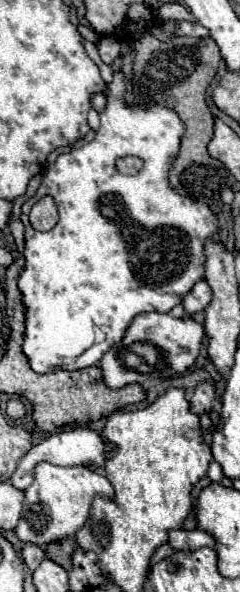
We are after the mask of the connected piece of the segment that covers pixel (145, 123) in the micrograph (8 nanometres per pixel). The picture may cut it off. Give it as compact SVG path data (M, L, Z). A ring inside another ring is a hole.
M115 71L113 73L113 81L107 85L109 93L107 93L107 107L103 109L101 113L101 129L95 133L95 139L85 143L83 147L79 149L73 149L69 153L63 153L57 157L57 161L53 165L49 165L45 169L45 175L43 175L43 181L39 185L39 189L35 191L33 197L29 197L25 203L23 203L23 211L21 211L21 221L23 225L27 227L25 229L25 271L21 273L21 279L19 279L19 289L23 293L23 301L25 301L25 317L27 317L27 327L25 327L25 355L29 357L31 361L31 367L39 373L45 373L47 369L53 369L53 367L61 367L63 365L69 365L69 371L75 371L83 369L83 367L91 367L95 363L99 363L99 359L113 347L117 345L123 337L125 337L125 331L127 327L131 325L131 321L141 315L141 313L151 313L151 311L157 311L157 313L169 313L175 305L179 305L183 301L183 297L193 289L193 285L197 281L203 279L203 273L205 273L205 241L207 239L215 239L217 233L219 233L219 227L217 227L217 215L211 211L209 205L205 203L199 203L195 199L189 199L189 197L183 197L179 195L177 191L171 189L169 185L169 169L179 153L179 145L181 145L181 137L185 133L185 125L183 121L179 119L179 115L165 107L165 105L159 105L159 103L147 103L147 105L127 105L123 95L125 95L125 75L123 71ZM127 155L133 155L133 157L139 157L143 159L143 167L139 169L137 175L133 177L127 177L127 175L121 175L117 169L115 169L115 161L119 157L127 157ZM43 195L53 195L55 201L57 201L57 209L59 209L59 223L47 231L47 233L41 233L41 231L35 231L29 223L29 211L31 207L43 197Z

